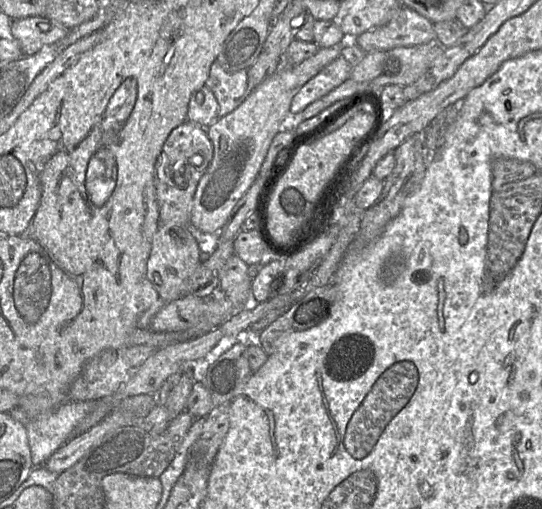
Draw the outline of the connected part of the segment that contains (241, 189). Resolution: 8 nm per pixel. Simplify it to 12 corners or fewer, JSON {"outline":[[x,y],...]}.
{"outline":[[290,65],[207,129],[190,226],[218,234],[300,88]]}

